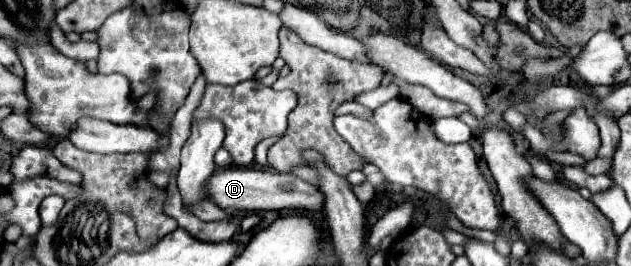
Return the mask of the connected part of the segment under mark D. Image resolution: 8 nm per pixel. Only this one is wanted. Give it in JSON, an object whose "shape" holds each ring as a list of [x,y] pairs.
{"shape":[[[219,168],[209,178],[209,190],[213,190],[213,202],[223,210],[239,210],[239,212],[259,212],[259,210],[303,210],[303,212],[321,212],[325,206],[323,192],[293,176],[267,172],[259,168]]]}

